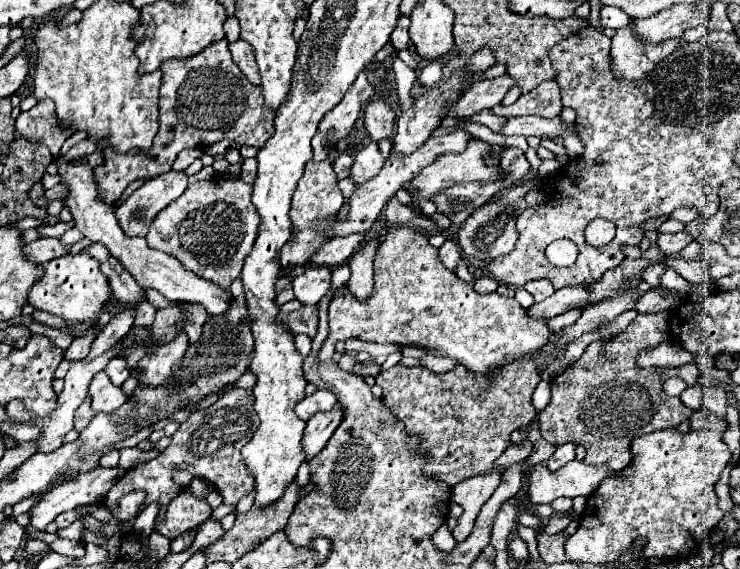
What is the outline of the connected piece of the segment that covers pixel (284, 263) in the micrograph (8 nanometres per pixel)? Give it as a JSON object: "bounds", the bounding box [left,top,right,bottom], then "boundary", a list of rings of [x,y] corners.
{"bounds":[280,159,344,271],"boundary":[[[326,159],[326,161],[308,161],[306,167],[304,167],[304,175],[294,191],[294,197],[292,197],[292,207],[290,207],[290,221],[292,221],[292,227],[296,229],[296,235],[282,247],[282,253],[280,253],[280,271],[288,269],[288,267],[294,267],[294,265],[310,265],[310,259],[312,255],[328,241],[332,239],[332,235],[328,235],[324,229],[332,225],[332,217],[340,211],[344,203],[344,197],[338,189],[338,179],[336,179],[336,173],[332,169],[332,163]]]}

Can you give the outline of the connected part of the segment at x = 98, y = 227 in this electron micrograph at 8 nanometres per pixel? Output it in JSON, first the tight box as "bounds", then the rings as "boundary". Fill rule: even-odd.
{"bounds":[58,163,230,315],"boundary":[[[62,163],[58,167],[58,175],[60,175],[60,185],[68,187],[68,195],[62,199],[62,203],[70,209],[70,213],[74,217],[74,227],[90,241],[106,245],[110,249],[110,253],[132,273],[132,277],[136,277],[136,281],[142,287],[152,287],[152,289],[160,291],[170,301],[200,303],[212,315],[222,315],[228,309],[230,297],[218,285],[212,285],[210,281],[204,281],[202,277],[194,275],[192,271],[186,271],[180,265],[180,261],[176,261],[176,257],[166,255],[166,253],[156,251],[156,249],[150,249],[146,239],[128,237],[122,231],[120,223],[114,217],[114,205],[108,205],[100,199],[100,191],[98,191],[98,185],[94,181],[92,167],[88,167],[86,163],[80,163],[80,165]]]}

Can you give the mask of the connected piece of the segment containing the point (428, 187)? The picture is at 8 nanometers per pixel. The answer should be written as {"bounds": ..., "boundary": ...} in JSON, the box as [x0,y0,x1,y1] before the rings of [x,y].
{"bounds":[412,139,502,209],"boundary":[[[474,139],[472,145],[460,155],[444,155],[438,157],[420,177],[412,181],[414,185],[414,199],[412,205],[420,209],[418,201],[426,199],[430,201],[436,193],[444,193],[456,183],[468,183],[468,181],[492,181],[500,179],[502,173],[500,169],[488,169],[484,165],[484,153],[488,153],[488,143]]]}

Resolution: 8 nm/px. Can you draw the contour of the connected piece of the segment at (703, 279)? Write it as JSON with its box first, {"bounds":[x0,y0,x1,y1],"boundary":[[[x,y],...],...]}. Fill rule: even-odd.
{"bounds":[666,257,716,285],"boundary":[[[668,257],[666,265],[672,267],[674,271],[678,271],[692,285],[700,285],[700,283],[714,283],[716,285],[716,281],[710,277],[710,273],[708,273],[708,269],[706,269],[706,265],[702,261],[686,261],[686,263],[682,263],[682,259],[676,261],[676,259]]]}

